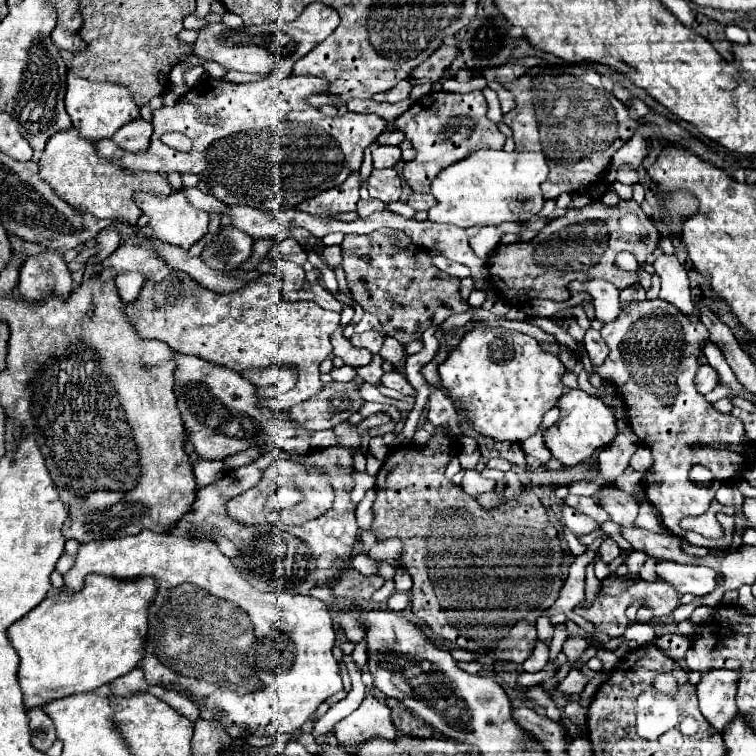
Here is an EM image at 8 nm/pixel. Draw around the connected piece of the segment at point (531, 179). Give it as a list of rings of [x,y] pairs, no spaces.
[[[479,149],[435,177],[430,193],[437,199],[437,207],[429,211],[429,221],[453,223],[457,227],[527,221],[543,207],[539,183],[547,179],[547,173],[549,167],[543,153]]]

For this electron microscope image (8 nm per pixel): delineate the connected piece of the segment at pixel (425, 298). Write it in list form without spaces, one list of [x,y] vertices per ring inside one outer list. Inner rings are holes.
[[[383,227],[367,235],[345,235],[341,249],[343,269],[353,297],[365,311],[375,313],[383,331],[399,343],[421,339],[425,329],[469,307],[461,303],[459,279],[445,279],[443,273],[431,265],[429,253],[413,245],[399,229]]]

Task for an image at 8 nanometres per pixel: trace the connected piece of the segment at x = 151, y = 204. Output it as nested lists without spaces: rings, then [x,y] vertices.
[[[173,191],[169,197],[159,197],[151,193],[135,193],[135,201],[139,209],[149,217],[149,225],[155,229],[157,237],[165,243],[189,249],[193,243],[197,243],[209,229],[209,215],[205,211],[195,209],[187,197],[181,191]]]

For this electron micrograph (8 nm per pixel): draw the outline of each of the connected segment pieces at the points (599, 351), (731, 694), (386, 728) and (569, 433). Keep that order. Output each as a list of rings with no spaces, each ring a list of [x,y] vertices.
[[[587,329],[587,331],[585,331],[585,337],[583,337],[583,343],[585,343],[585,349],[587,349],[589,357],[591,357],[591,363],[593,363],[593,365],[601,365],[603,359],[607,357],[607,345],[605,345],[605,341],[601,339],[599,331]]]
[[[715,669],[713,673],[703,675],[701,683],[697,685],[699,709],[709,721],[709,725],[719,733],[723,733],[737,715],[737,705],[735,705],[737,679],[739,677],[733,671]]]
[[[365,695],[359,709],[335,725],[335,737],[339,743],[357,745],[367,737],[397,737],[397,731],[389,707],[377,697]]]
[[[569,389],[559,397],[557,405],[561,411],[561,419],[543,431],[543,441],[545,447],[551,451],[551,455],[563,465],[585,463],[589,461],[589,457],[597,447],[605,447],[615,439],[617,435],[615,417],[609,411],[609,407],[597,397],[591,397],[581,389]]]

